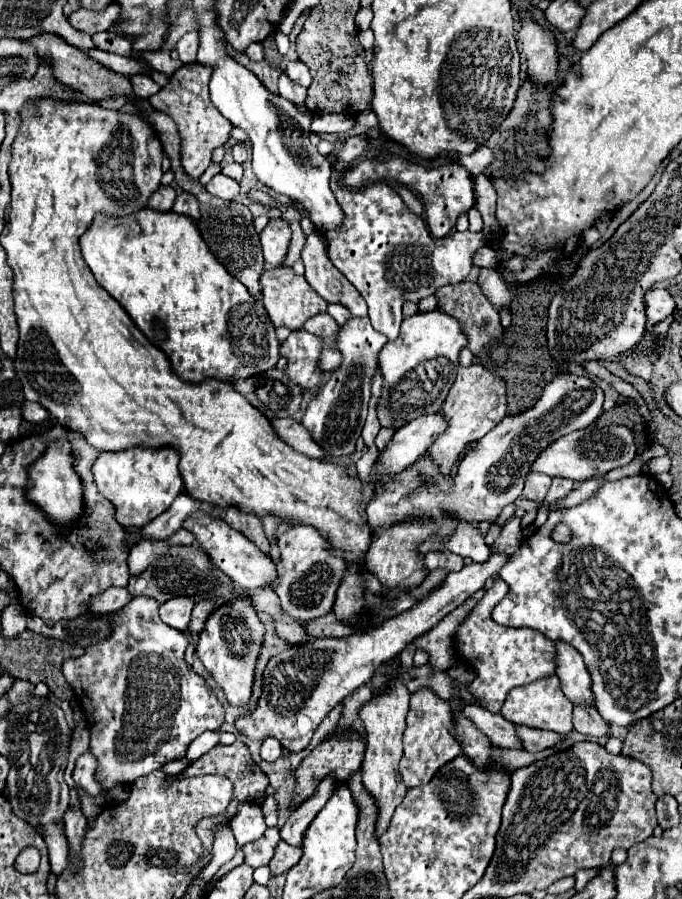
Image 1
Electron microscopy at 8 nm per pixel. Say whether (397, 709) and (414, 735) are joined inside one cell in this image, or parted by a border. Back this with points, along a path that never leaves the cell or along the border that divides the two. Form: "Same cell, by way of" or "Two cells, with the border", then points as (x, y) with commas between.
Two cells, with the border (408, 787), (405, 786), (401, 778), (399, 764), (404, 750), (402, 739), (406, 730), (406, 717), (412, 695)

